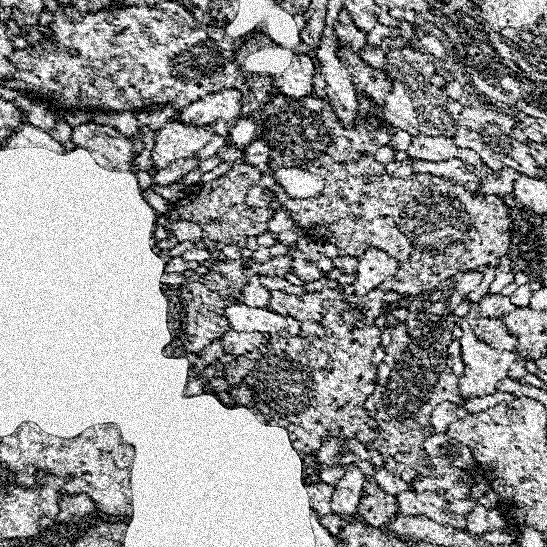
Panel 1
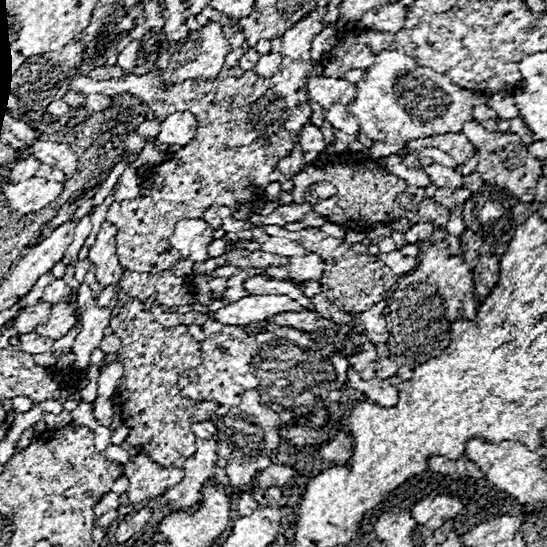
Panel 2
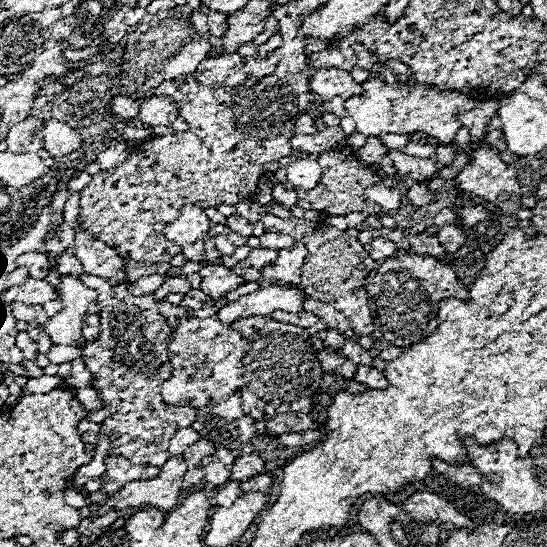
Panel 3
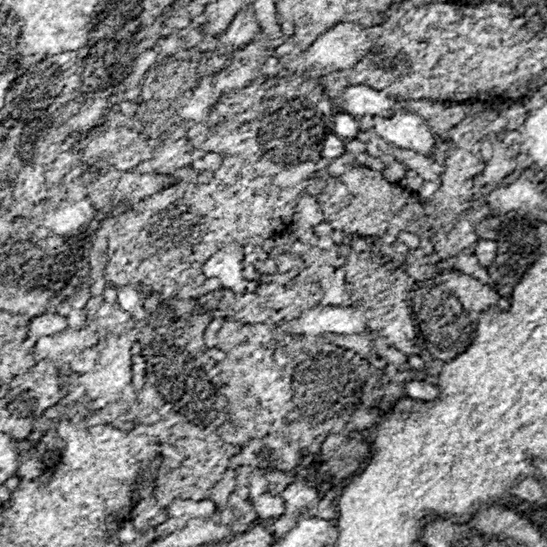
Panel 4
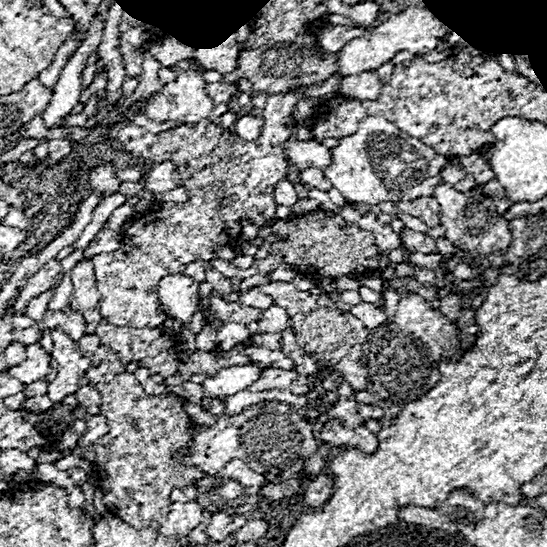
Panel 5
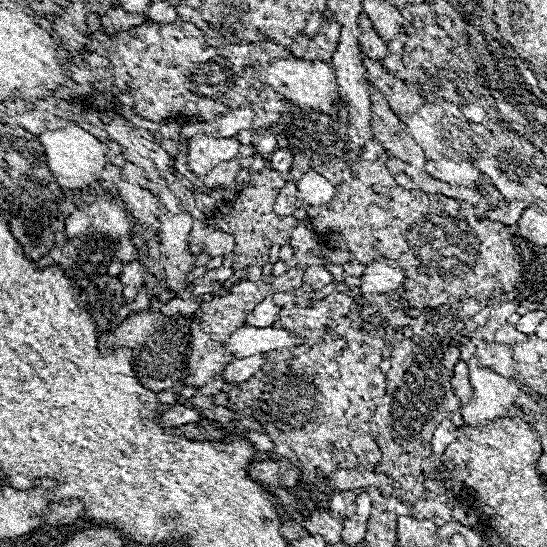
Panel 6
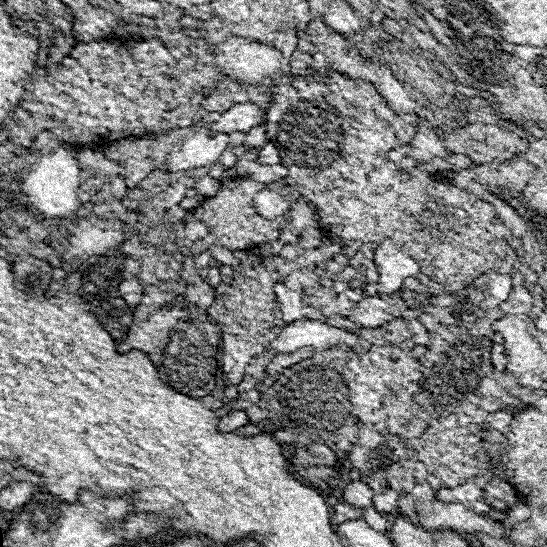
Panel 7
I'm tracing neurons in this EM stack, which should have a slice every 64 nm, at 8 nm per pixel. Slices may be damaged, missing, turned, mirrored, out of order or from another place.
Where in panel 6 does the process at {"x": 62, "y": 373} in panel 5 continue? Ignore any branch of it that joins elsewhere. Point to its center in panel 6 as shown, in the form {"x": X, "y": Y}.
{"x": 492, "y": 398}

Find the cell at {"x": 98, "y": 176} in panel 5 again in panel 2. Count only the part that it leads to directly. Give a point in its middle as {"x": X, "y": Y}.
{"x": 132, "y": 143}

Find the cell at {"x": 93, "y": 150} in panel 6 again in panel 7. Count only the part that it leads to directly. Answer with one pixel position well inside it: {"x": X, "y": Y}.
{"x": 53, "y": 183}

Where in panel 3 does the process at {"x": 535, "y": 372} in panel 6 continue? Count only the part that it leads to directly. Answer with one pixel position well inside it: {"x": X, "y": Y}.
{"x": 35, "y": 292}

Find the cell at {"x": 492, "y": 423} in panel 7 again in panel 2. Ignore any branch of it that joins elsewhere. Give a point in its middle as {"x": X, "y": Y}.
{"x": 103, "y": 409}

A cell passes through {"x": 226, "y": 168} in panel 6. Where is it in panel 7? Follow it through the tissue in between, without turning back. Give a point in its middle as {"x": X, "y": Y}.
{"x": 170, "y": 198}

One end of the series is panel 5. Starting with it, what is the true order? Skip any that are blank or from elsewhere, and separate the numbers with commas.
5, 2, 3, 7, 4, 1, 6

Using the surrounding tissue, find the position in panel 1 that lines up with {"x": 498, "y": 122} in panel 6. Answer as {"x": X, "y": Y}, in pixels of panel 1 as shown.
{"x": 475, "y": 97}

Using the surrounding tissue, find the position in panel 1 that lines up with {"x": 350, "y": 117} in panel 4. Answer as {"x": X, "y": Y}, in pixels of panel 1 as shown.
{"x": 239, "y": 123}

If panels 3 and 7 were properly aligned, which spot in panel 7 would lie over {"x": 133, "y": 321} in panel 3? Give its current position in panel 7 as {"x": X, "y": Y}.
{"x": 457, "y": 351}

